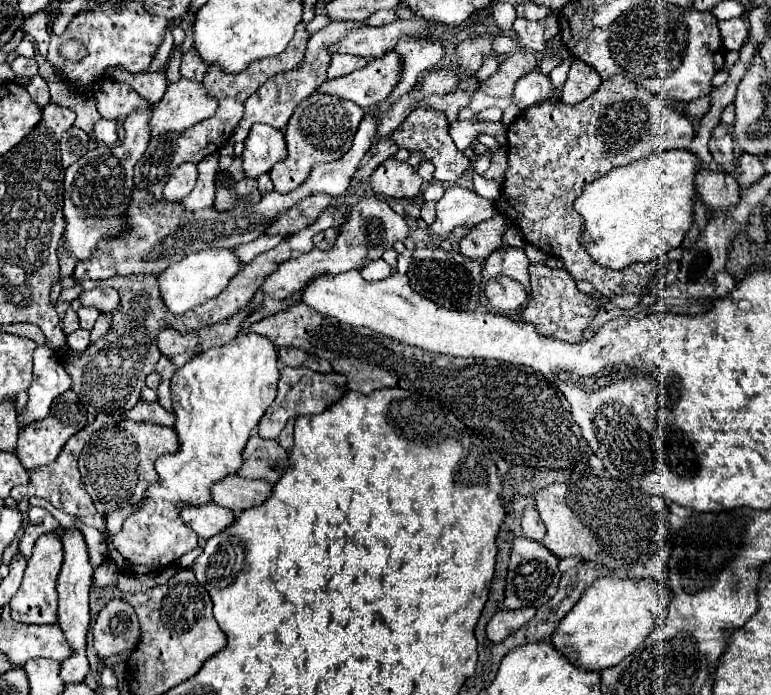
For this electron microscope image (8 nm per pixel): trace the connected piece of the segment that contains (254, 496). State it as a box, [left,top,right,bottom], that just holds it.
[212,476,274,514]

